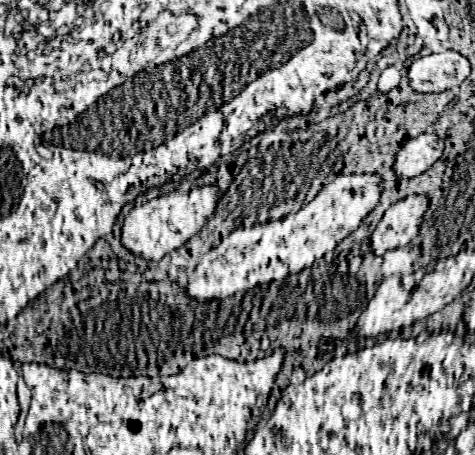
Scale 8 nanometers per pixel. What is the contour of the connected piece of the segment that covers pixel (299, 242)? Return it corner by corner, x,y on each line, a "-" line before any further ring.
376,174
338,176
298,212
288,214
282,220
254,224
248,230
234,230
222,238
220,246
202,256
194,274
184,286
184,292
196,302
210,302
214,298
230,298
236,292
246,292
260,284
270,284
274,280
284,280
290,274
298,274
306,266
312,266
316,256
324,256
326,252
334,250
340,240
358,228
358,224
380,200
382,190
378,184
380,178

